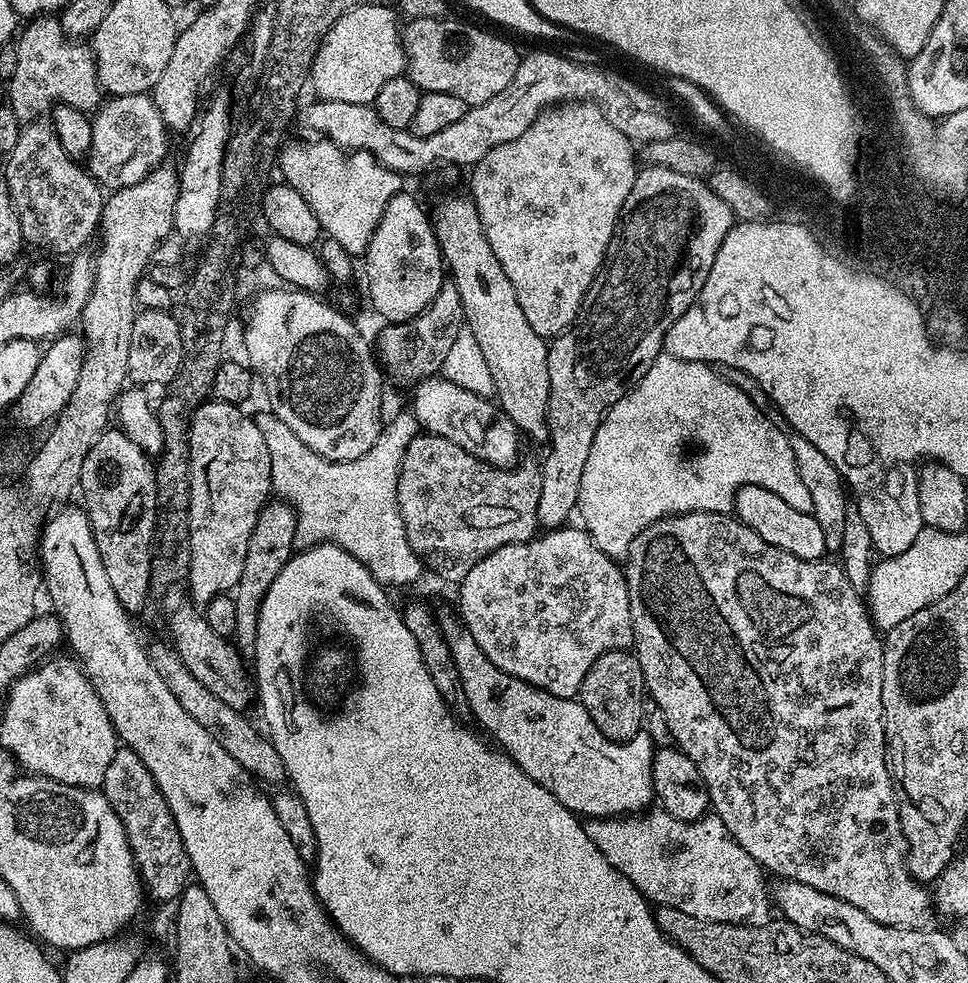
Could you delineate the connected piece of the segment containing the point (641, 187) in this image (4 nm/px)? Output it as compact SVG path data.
M644 166L639 169L616 232L610 238L604 267L596 275L576 323L555 337L548 349L550 398L546 423L550 443L547 445L548 457L542 460L540 469L542 490L538 498L536 523L541 529L563 528L569 523L568 515L577 511L582 470L586 470L590 446L594 442L594 434L598 434L598 426L603 422L604 415L627 394L629 388L638 383L642 374L646 374L657 356L661 355L666 334L696 301L696 295L702 290L710 274L710 266L714 266L718 250L733 223L730 206L714 194L711 183L668 168Z

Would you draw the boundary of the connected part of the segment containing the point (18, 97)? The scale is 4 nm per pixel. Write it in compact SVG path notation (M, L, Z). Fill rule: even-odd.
M52 14L33 19L29 24L32 25L25 32L23 29L15 41L18 66L14 78L7 81L6 104L14 110L14 118L18 118L18 146L7 153L8 165L2 168L2 175L10 186L10 198L20 215L25 241L71 257L76 254L71 252L78 251L91 236L93 239L97 235L105 197L99 183L88 188L91 175L62 150L62 142L58 142L56 131L52 129L52 110L57 104L95 109L101 103L102 89L96 77L96 58L87 43L69 40L59 19ZM48 160L60 164L64 172L72 172L68 180L60 180L60 188L64 188L64 192L60 192L60 204L56 204L60 212L52 208L52 216L64 216L64 220L36 220L36 208L24 208L24 184L32 184L32 204L36 204L36 164L44 168ZM80 192L84 192L84 196L80 196ZM88 192L92 192L92 196L88 196Z

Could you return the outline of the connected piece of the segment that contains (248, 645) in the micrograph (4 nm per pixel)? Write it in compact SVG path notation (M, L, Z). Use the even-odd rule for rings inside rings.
M269 502L258 514L258 522L254 522L254 534L250 534L250 542L246 546L246 563L242 576L234 589L233 600L237 611L235 641L240 643L241 656L250 664L256 658L257 630L260 626L260 608L266 590L281 573L282 566L294 555L296 543L296 509L287 502Z

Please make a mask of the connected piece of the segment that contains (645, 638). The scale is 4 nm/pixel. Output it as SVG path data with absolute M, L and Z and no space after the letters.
M682 512L675 516L665 516L662 520L656 520L634 542L628 547L626 557L626 567L624 568L624 577L628 579L628 593L630 594L630 618L632 619L632 635L634 637L634 654L642 666L644 675L644 686L647 695L654 703L660 707L660 712L664 715L664 720L668 723L668 728L672 731L675 747L686 753L690 762L698 766L698 774L702 774L702 782L708 791L710 808L715 815L726 826L733 840L739 842L742 850L750 854L756 863L760 865L765 873L773 877L802 882L806 886L814 886L814 890L822 890L822 894L830 894L834 898L842 898L842 902L850 902L850 906L858 906L874 922L894 926L895 928L923 928L927 929L928 924L934 917L934 905L929 889L915 880L913 876L908 875L908 843L904 841L904 831L900 825L900 805L898 803L898 792L894 787L894 781L890 775L890 761L886 755L886 741L884 738L884 711L882 710L882 674L884 673L884 645L881 637L878 635L878 629L869 615L869 606L865 597L850 586L850 578L846 578L843 568L839 563L828 564L827 559L822 560L803 560L770 542L766 542L754 530L750 530L741 520L736 519L735 515L722 512Z

